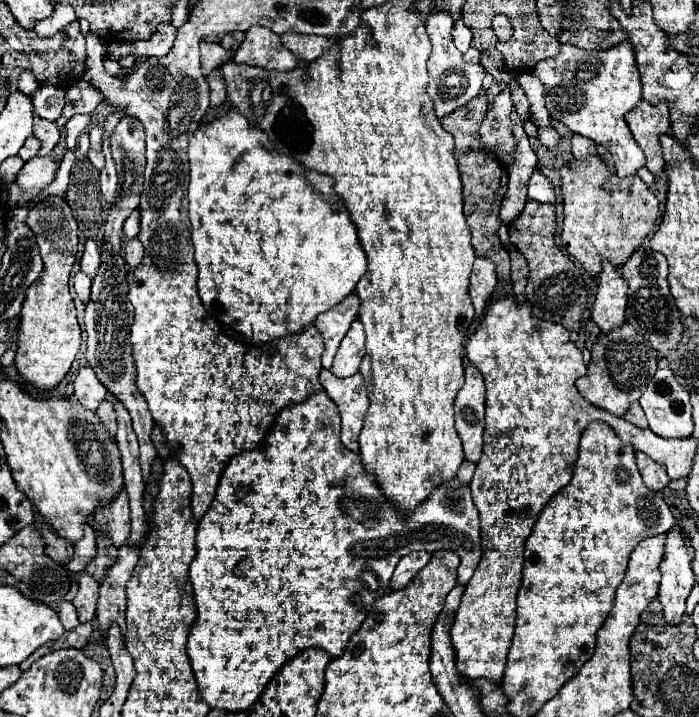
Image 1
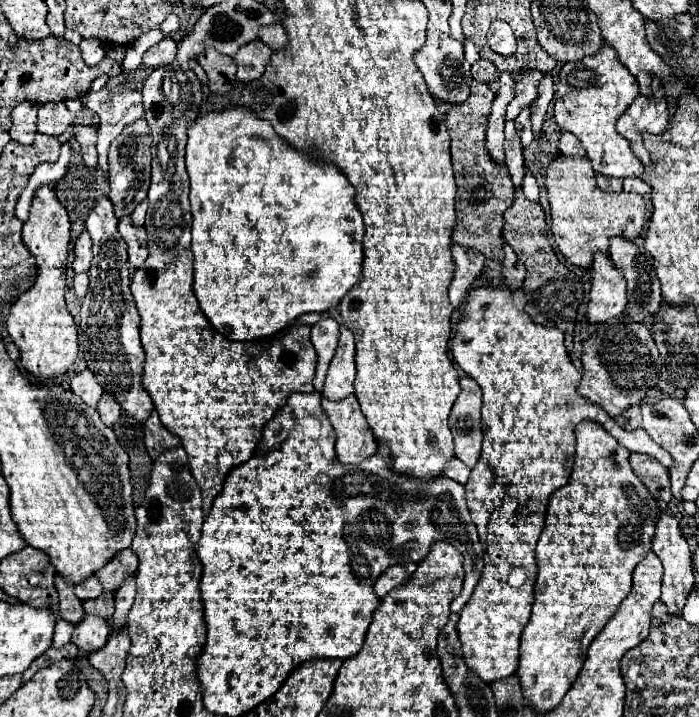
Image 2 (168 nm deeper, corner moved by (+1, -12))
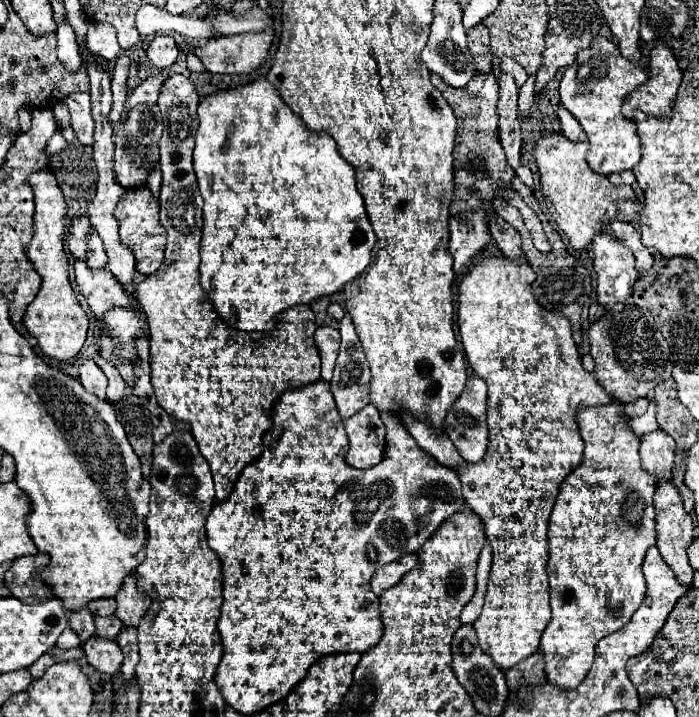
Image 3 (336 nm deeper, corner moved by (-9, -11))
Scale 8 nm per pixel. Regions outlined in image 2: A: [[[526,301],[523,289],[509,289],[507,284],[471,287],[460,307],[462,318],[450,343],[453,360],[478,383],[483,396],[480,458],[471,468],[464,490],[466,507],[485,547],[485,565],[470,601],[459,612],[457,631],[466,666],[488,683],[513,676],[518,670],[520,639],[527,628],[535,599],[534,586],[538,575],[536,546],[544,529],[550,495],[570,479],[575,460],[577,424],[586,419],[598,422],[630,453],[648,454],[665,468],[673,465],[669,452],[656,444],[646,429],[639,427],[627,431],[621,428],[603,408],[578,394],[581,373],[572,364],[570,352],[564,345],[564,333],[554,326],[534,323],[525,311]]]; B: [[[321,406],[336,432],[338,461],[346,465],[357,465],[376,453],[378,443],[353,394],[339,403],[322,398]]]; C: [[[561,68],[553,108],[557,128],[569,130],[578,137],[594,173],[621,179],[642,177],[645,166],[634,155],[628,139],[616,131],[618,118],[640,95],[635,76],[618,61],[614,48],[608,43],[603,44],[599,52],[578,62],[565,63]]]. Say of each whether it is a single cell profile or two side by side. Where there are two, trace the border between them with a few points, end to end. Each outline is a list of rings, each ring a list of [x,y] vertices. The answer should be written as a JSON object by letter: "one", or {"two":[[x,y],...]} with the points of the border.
{"A":"one","B":"one","C":"one"}

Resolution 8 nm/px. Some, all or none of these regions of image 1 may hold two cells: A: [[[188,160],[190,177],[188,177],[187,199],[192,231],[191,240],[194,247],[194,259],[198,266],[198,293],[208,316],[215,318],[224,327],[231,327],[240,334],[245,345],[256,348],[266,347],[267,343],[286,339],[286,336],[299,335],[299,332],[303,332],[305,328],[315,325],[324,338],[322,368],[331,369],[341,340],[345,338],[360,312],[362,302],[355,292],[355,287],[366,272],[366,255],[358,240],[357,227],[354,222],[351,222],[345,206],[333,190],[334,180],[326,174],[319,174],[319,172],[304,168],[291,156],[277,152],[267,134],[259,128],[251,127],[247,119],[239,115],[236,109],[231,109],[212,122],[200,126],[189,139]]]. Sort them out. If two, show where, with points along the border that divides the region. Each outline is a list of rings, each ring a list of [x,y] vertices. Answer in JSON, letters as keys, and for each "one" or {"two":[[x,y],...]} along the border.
{"A":{"two":[[354,291],[329,310],[324,311],[314,321],[314,324]]}}

